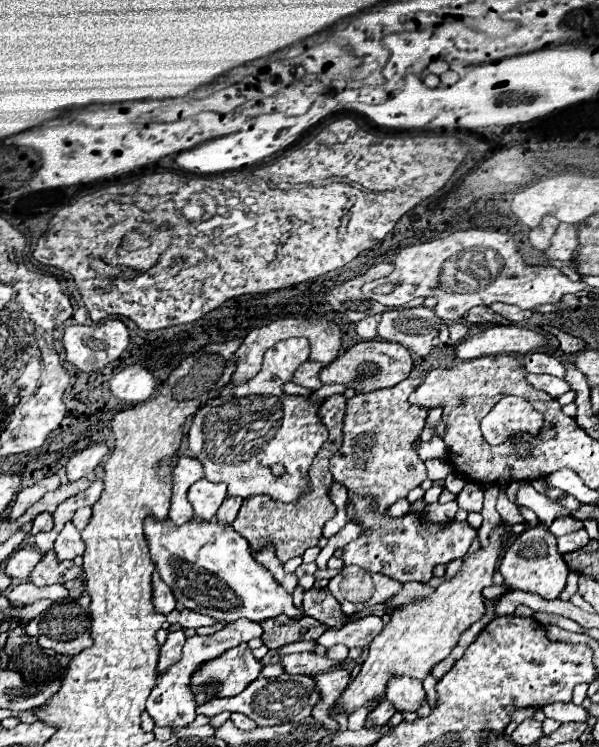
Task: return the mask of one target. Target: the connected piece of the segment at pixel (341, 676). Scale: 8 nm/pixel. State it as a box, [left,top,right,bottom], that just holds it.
[312,667,350,729]

